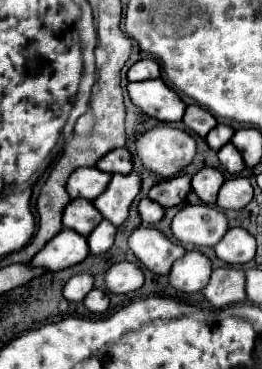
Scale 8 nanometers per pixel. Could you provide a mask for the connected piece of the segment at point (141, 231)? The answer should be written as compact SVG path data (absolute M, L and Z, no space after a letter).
M139 227L129 237L129 249L135 257L153 273L167 275L173 261L185 255L185 249L169 241L161 231L153 227Z

